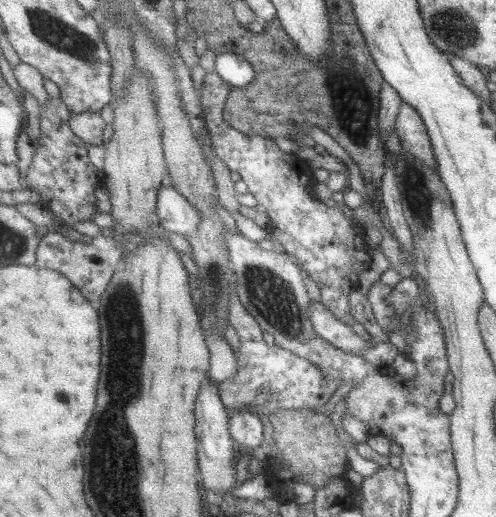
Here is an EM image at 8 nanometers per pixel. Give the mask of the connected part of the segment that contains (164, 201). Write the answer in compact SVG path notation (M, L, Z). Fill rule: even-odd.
M171 186L160 189L157 218L163 228L186 238L196 233L201 224L201 213L191 205L186 196Z

